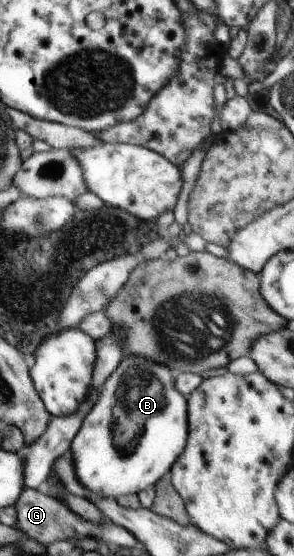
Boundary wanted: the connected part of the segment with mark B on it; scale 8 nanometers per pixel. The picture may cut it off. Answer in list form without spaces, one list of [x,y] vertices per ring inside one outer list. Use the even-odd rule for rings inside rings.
[[[126,355],[114,373],[104,382],[92,411],[84,419],[78,435],[74,437],[70,445],[76,477],[84,489],[90,493],[98,493],[102,497],[116,499],[122,495],[137,494],[139,491],[155,485],[171,470],[176,459],[184,453],[186,441],[188,441],[188,399],[176,389],[175,378],[172,371],[166,365],[160,365],[156,361],[138,357],[138,355]],[[122,405],[126,409],[126,417],[118,417],[118,425],[124,425],[126,419],[136,425],[134,431],[114,431],[114,407]],[[144,431],[138,439],[134,439],[134,445],[128,445],[132,451],[122,453],[116,449],[112,441],[112,433],[138,433]]]

